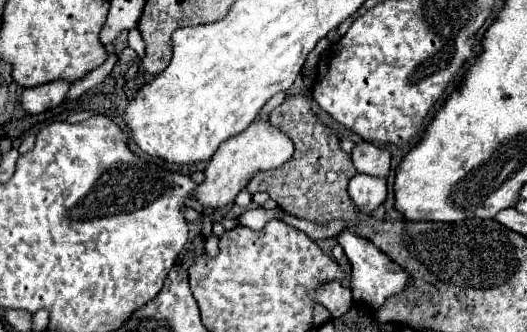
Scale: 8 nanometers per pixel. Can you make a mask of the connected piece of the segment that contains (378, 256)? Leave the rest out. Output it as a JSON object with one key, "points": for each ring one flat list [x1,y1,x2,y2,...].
{"points":[[346,229,346,231,338,233,336,241,338,241,338,245,342,245,342,249,352,265,352,295,354,295,356,303,366,305,370,309,378,309,388,297,392,297,408,287,410,275,406,275,406,271,402,271,396,263,392,263,378,247,374,247,366,239,358,237,354,231]]}

